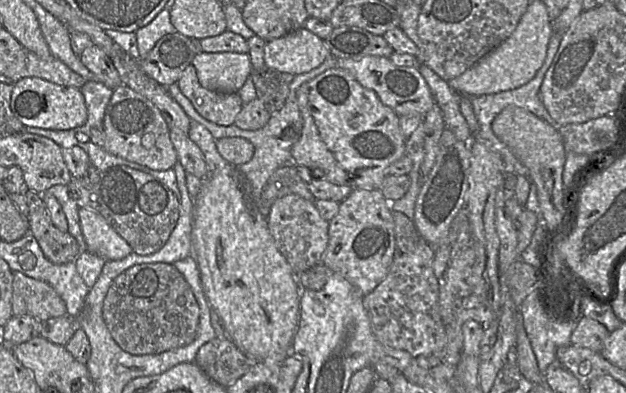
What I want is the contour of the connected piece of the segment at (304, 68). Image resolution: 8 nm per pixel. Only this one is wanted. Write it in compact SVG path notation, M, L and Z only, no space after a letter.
M304 28L266 42L265 66L300 75L322 65L330 55L324 40Z

